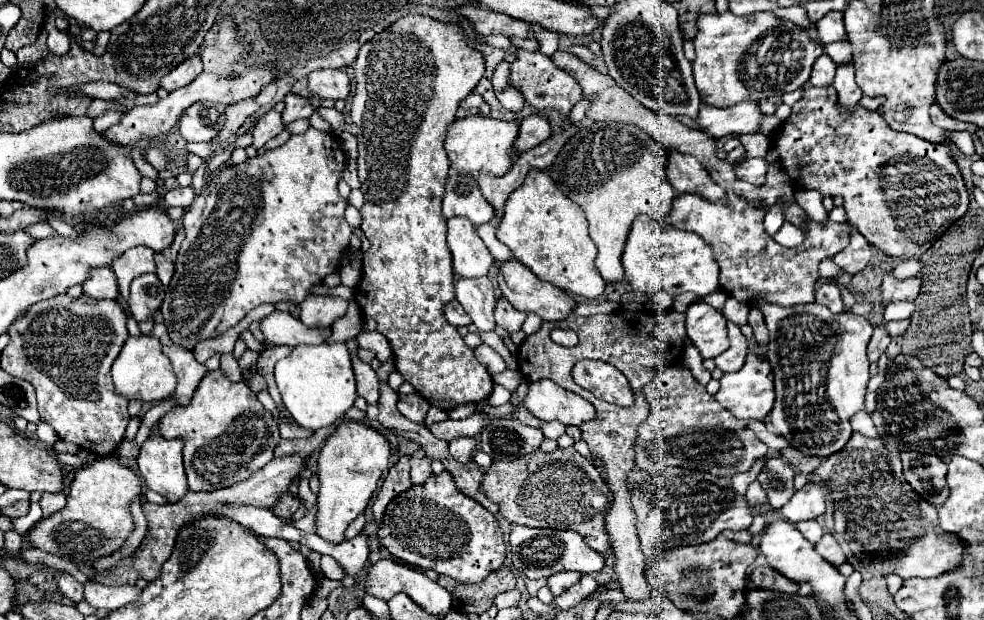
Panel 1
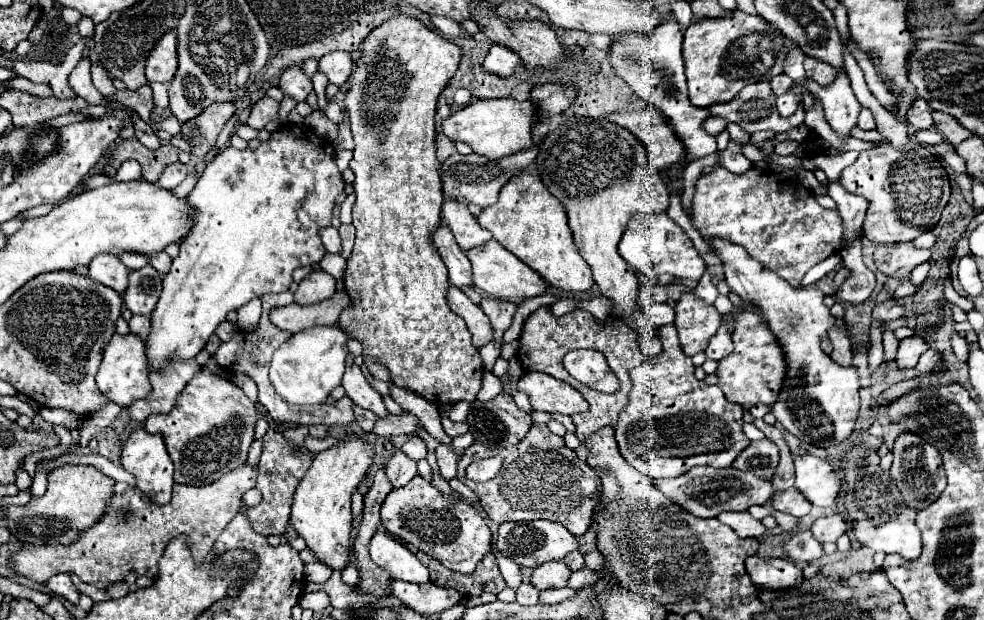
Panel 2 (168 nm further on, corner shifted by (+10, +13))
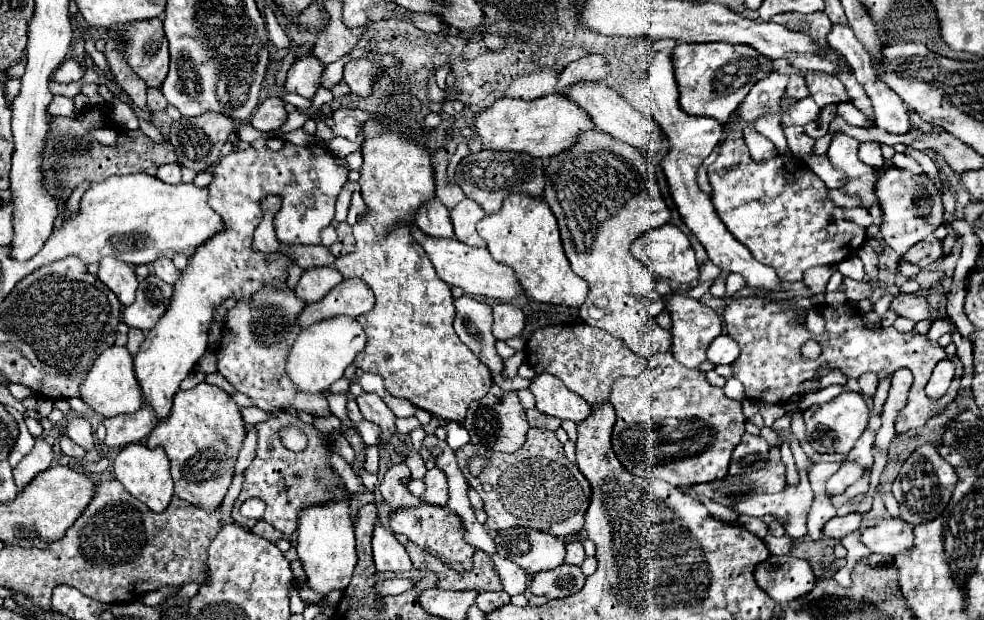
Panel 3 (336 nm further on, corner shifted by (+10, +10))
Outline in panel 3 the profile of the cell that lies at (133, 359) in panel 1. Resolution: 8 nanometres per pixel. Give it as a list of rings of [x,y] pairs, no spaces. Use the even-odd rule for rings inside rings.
[[[109,347],[99,355],[99,359],[93,363],[93,369],[87,373],[83,385],[81,385],[81,399],[91,405],[99,415],[103,417],[115,417],[121,413],[133,413],[141,407],[143,395],[139,381],[135,377],[133,369],[133,355],[127,351],[127,347]]]

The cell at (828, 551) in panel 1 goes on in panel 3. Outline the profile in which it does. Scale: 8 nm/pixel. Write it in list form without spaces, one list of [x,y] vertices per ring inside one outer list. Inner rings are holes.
[[[849,513],[845,517],[833,517],[825,523],[823,535],[831,539],[843,539],[845,535],[853,533],[861,525],[861,515],[859,513]]]

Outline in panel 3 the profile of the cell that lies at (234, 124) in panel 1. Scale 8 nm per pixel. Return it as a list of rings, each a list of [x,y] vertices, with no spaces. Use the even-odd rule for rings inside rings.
[[[203,113],[199,117],[181,117],[179,121],[173,121],[171,133],[169,133],[169,143],[175,147],[175,153],[179,157],[179,165],[189,167],[197,173],[209,171],[219,161],[221,147],[225,145],[225,141],[233,133],[233,127],[235,127],[233,119],[227,115],[221,115],[221,113]],[[199,129],[205,135],[199,135]]]

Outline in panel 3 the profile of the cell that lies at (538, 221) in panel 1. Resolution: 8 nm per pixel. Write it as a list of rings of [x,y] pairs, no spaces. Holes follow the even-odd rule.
[[[511,193],[503,199],[503,207],[497,213],[485,215],[477,223],[477,233],[487,241],[487,249],[495,261],[515,269],[517,279],[529,299],[567,307],[579,307],[585,301],[589,285],[573,273],[561,245],[557,219],[543,197]]]

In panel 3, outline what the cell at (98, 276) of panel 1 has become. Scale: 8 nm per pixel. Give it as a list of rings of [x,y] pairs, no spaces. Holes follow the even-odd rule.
[[[105,257],[101,259],[99,273],[97,277],[119,297],[121,305],[129,305],[135,299],[135,289],[137,289],[137,275],[133,267],[127,263],[121,263],[119,259]]]

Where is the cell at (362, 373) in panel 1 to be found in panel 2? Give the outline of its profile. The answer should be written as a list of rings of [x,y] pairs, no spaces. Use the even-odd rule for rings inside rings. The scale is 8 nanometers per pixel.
[[[351,366],[351,368],[345,370],[343,388],[345,388],[345,394],[353,400],[353,404],[371,410],[371,412],[377,414],[379,418],[385,418],[385,416],[389,414],[387,408],[385,408],[385,404],[383,404],[381,394],[377,394],[377,392],[367,384],[367,380],[363,378],[359,366]]]

